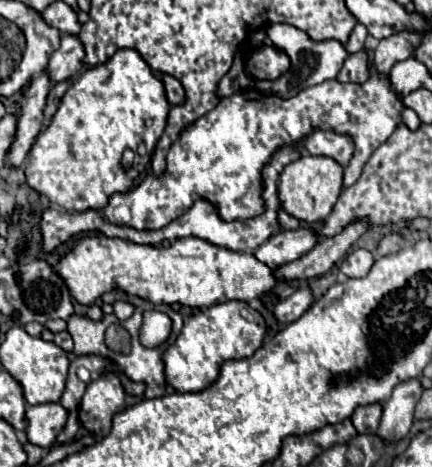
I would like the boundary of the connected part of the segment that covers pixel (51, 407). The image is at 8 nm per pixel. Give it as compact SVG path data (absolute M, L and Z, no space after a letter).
M40 404L40 406L28 406L26 408L26 436L28 442L50 448L56 442L56 436L64 428L66 422L66 410L60 404Z

